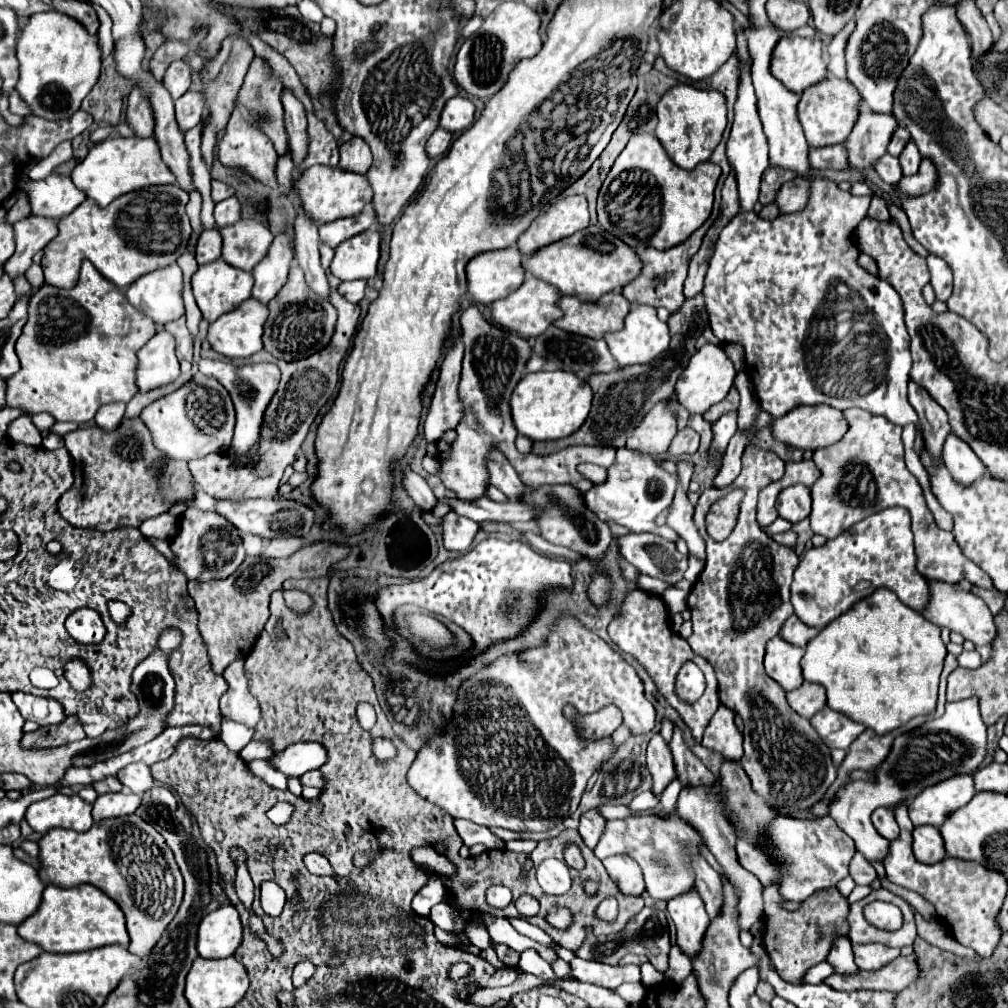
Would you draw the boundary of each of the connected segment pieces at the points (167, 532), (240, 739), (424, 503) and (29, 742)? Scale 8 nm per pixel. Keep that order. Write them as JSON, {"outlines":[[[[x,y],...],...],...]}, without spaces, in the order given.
{"outlines":[[[[162,514],[156,518],[150,518],[142,522],[140,532],[146,538],[158,538],[158,540],[172,540],[174,534],[178,534],[178,516]]],[[[222,716],[222,742],[232,750],[232,752],[240,752],[254,736],[254,728],[242,724],[242,722],[234,722],[230,718]]],[[[406,470],[404,472],[404,486],[408,490],[408,494],[412,496],[412,500],[416,502],[416,506],[422,510],[422,512],[432,512],[434,506],[436,506],[436,496],[432,492],[432,488],[428,486],[428,482],[418,476],[416,472],[412,470]]],[[[66,718],[60,724],[54,726],[42,726],[36,732],[22,736],[24,748],[54,748],[62,744],[70,744],[76,740],[82,740],[86,734],[82,730],[82,724],[78,718]]]]}

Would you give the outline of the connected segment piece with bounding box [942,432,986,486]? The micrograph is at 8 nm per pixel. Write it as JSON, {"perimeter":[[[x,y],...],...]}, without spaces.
{"perimeter":[[[950,432],[946,436],[942,460],[946,462],[954,480],[964,486],[978,480],[986,472],[986,466],[980,462],[980,458],[974,454],[974,450],[962,438],[958,438],[954,432]]]}

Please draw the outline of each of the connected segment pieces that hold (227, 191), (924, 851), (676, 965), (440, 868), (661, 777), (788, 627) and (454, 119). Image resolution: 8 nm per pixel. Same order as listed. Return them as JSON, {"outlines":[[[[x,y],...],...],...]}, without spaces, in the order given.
{"outlines":[[[[212,180],[212,200],[214,202],[222,202],[226,198],[234,196],[234,188],[224,184],[224,182],[218,182],[218,180]]],[[[918,826],[914,828],[914,856],[922,864],[936,864],[946,858],[944,842],[934,826]]],[[[674,944],[672,948],[670,948],[670,962],[668,962],[668,970],[664,972],[666,974],[666,982],[674,982],[674,984],[678,984],[680,980],[684,982],[684,978],[686,976],[690,976],[690,972],[692,972],[692,962],[690,962],[690,958],[686,956],[686,954],[682,954],[682,950]]],[[[431,846],[412,849],[411,857],[418,865],[428,867],[443,875],[451,875],[456,871],[455,866]]],[[[660,734],[652,736],[652,740],[648,744],[646,758],[648,758],[648,770],[650,770],[652,778],[654,778],[652,792],[658,796],[666,788],[666,784],[676,776],[670,746]]],[[[792,614],[792,616],[788,618],[788,622],[786,622],[786,624],[782,626],[782,630],[780,630],[780,636],[786,638],[786,642],[790,642],[790,644],[794,644],[794,646],[800,646],[800,648],[804,648],[804,646],[808,644],[808,640],[814,638],[816,634],[818,634],[818,630],[806,626],[796,614]]],[[[454,96],[446,102],[442,116],[440,116],[440,126],[448,132],[464,132],[472,122],[474,122],[474,104],[466,96]]]]}

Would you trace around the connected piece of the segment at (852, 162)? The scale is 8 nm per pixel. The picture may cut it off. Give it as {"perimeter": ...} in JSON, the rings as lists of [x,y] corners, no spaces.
{"perimeter":[[[862,108],[856,126],[846,138],[848,166],[852,168],[872,168],[872,164],[886,152],[890,134],[896,128],[896,118],[888,114],[874,114]]]}

